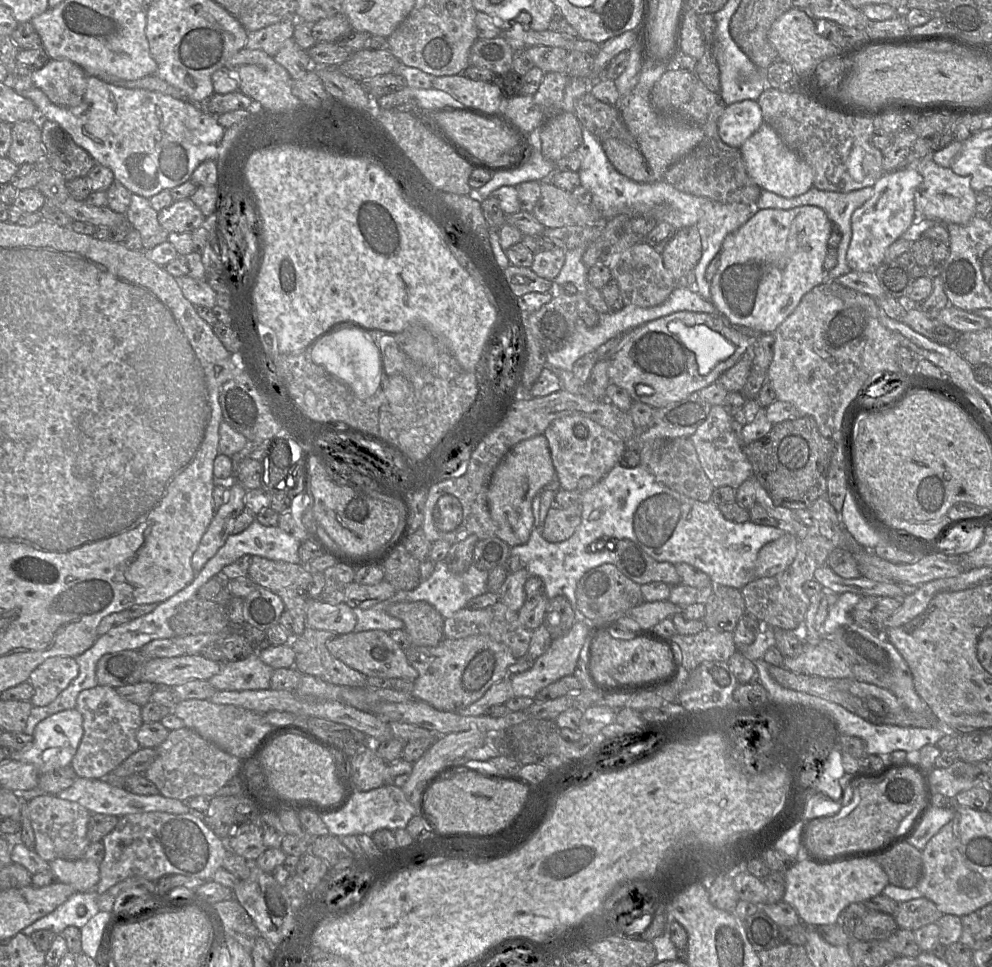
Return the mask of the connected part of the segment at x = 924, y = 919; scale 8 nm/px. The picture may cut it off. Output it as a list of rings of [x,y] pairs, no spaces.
[[[925,897],[898,903],[894,919],[898,928],[915,931],[942,917],[936,905]]]

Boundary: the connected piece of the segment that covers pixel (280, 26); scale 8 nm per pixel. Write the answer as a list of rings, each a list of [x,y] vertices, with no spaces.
[[[284,19],[256,31],[248,32],[246,48],[262,50],[274,57],[283,43],[293,37],[292,19]]]

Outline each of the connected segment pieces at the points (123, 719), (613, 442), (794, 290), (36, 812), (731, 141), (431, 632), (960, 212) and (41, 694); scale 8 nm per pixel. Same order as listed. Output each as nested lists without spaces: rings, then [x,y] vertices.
[[[97,685],[83,690],[76,709],[83,717],[83,736],[71,761],[77,777],[100,779],[140,749],[136,734],[143,724],[142,707],[123,699],[115,688]]]
[[[580,415],[554,420],[545,430],[560,488],[566,491],[586,491],[606,476],[619,463],[626,442],[597,422]]]
[[[812,205],[788,210],[756,210],[741,227],[724,238],[719,252],[719,267],[710,282],[710,301],[727,318],[729,324],[741,325],[757,333],[773,334],[797,308],[802,297],[826,280],[823,263],[832,226],[825,211]]]
[[[43,794],[28,802],[29,816],[35,833],[35,851],[44,860],[77,860],[91,843],[87,835],[90,812],[80,804],[59,798],[57,795]]]
[[[743,100],[726,106],[718,121],[718,133],[725,144],[739,149],[763,122],[758,102]]]
[[[426,601],[396,602],[388,613],[403,621],[413,646],[437,646],[444,637],[444,618]]]
[[[932,155],[914,160],[908,167],[916,169],[923,181],[915,190],[915,209],[919,218],[928,218],[943,224],[967,224],[976,215],[976,195],[971,188],[970,176],[959,176],[952,169],[938,165]]]
[[[53,656],[38,665],[30,674],[34,688],[30,700],[33,706],[46,706],[68,687],[79,673],[76,659],[70,656]]]

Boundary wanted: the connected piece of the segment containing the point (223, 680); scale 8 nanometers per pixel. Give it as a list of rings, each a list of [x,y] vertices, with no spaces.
[[[258,654],[236,662],[225,662],[221,671],[208,681],[218,691],[262,690],[270,688],[270,680],[274,669],[265,664]]]

